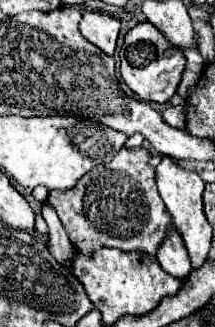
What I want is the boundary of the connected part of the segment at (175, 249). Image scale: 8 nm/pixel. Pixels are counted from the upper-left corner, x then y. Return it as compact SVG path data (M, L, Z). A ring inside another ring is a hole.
M169 227L169 235L159 245L157 261L165 273L169 273L177 279L185 279L191 273L191 263L187 259L183 241L173 227Z

